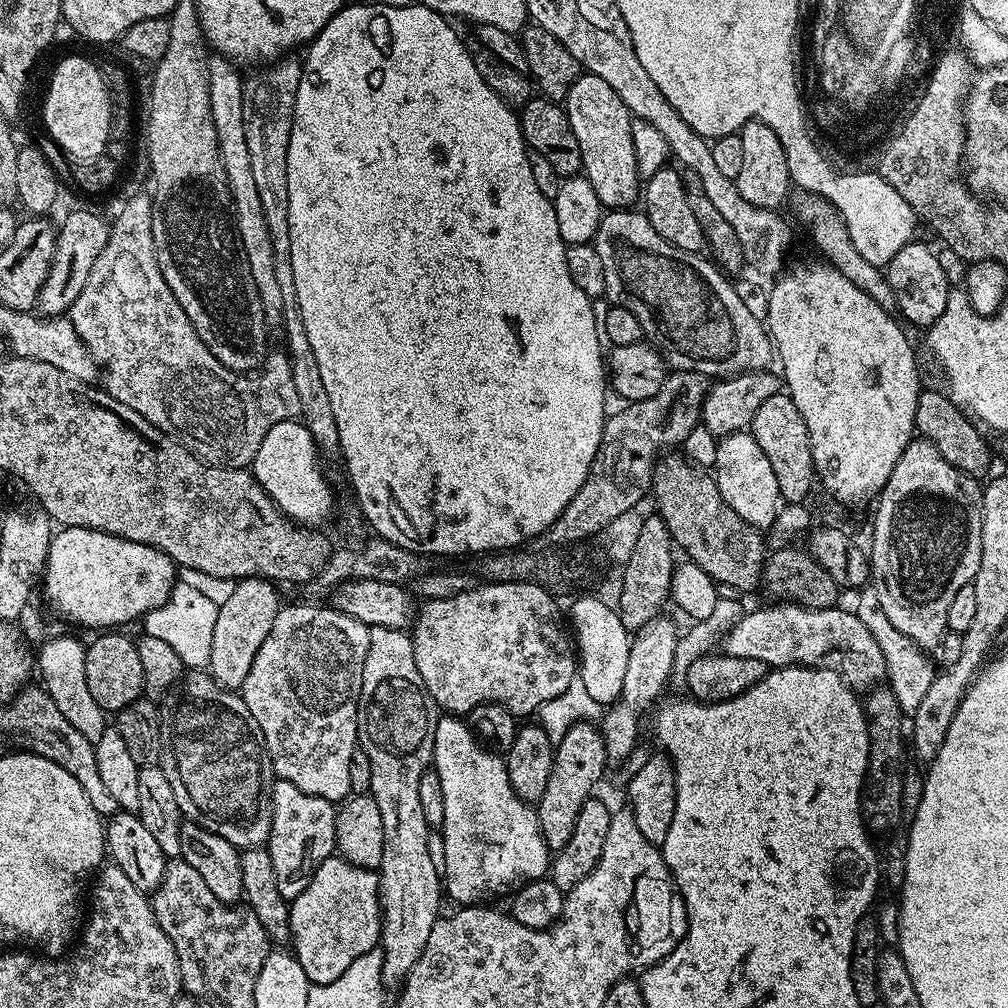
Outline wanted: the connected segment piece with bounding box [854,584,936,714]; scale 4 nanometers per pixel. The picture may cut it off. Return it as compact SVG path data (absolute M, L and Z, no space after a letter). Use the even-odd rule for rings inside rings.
M865 585L859 591L856 605L854 605L855 614L861 622L870 630L872 636L876 638L880 650L883 652L886 666L886 680L892 693L898 698L898 704L905 714L910 714L918 708L922 702L923 695L930 690L930 683L936 673L935 663L930 662L929 656L923 649L906 635L902 635L896 630L892 623L889 622L885 612L881 608L881 602L878 600L876 585Z

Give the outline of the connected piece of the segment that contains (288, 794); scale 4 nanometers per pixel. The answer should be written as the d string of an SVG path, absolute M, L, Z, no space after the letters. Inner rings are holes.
M277 779L270 788L270 815L272 825L268 835L267 849L270 862L274 862L274 878L278 878L278 890L289 902L296 900L306 886L310 886L312 875L326 858L336 852L336 814L338 808L333 801L318 798L298 790L290 782Z

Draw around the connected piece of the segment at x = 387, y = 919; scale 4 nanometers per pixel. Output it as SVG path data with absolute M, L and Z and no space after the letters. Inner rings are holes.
M378 626L369 627L368 637L370 646L366 662L362 666L360 704L356 707L356 739L366 758L370 758L370 795L374 802L378 802L378 810L382 810L384 849L378 869L382 917L379 947L383 951L384 961L380 977L385 989L392 990L399 989L404 984L418 958L422 958L422 950L426 950L426 942L430 942L430 930L434 930L442 912L442 875L434 868L433 859L430 858L430 829L426 817L422 814L422 802L418 802L418 784L422 782L422 774L429 771L432 764L438 709L430 690L426 690L426 682L422 682L422 674L418 674L418 662L414 662L411 635L398 628Z

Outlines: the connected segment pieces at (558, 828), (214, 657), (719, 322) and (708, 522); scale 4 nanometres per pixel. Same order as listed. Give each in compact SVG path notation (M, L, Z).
M595 723L570 726L565 737L555 745L546 794L542 794L538 801L540 825L548 849L558 850L566 846L566 842L570 842L570 834L574 834L574 822L578 822L578 810L582 810L582 806L593 795L592 787L603 778L604 767L609 767L609 764L604 733Z
M247 576L235 583L230 598L218 606L218 619L214 621L214 639L210 645L210 662L207 666L212 677L229 690L243 689L246 674L250 674L250 666L254 666L254 656L258 654L262 642L266 642L266 634L270 634L270 626L274 626L274 618L278 618L282 607L282 599L276 593L277 585L273 581Z
M608 210L600 217L600 225L596 228L595 246L598 250L598 258L602 258L602 270L606 274L606 296L612 299L613 305L630 310L638 322L642 322L642 330L645 337L662 353L667 367L677 372L697 372L709 378L727 378L738 376L741 372L763 372L774 360L774 345L771 335L766 331L765 325L748 309L748 304L736 293L736 288L728 284L729 277L721 269L717 268L711 259L705 258L698 252L687 252L662 238L654 226L650 226L647 216L640 210Z
M670 452L656 461L652 474L652 499L656 502L657 515L666 522L673 543L686 552L685 556L710 574L712 580L723 586L730 586L739 593L745 594L761 585L763 579L766 547L764 548L763 533L744 521L722 498L715 477L705 469L697 468L689 463L681 453Z

